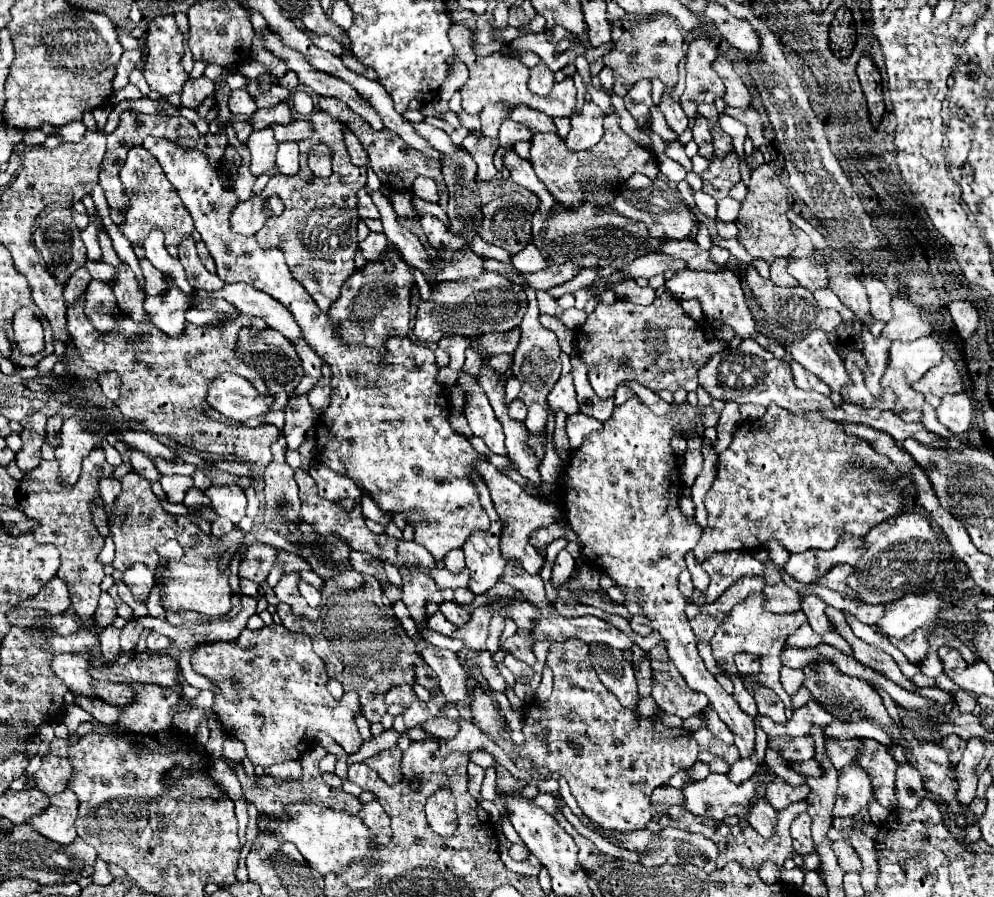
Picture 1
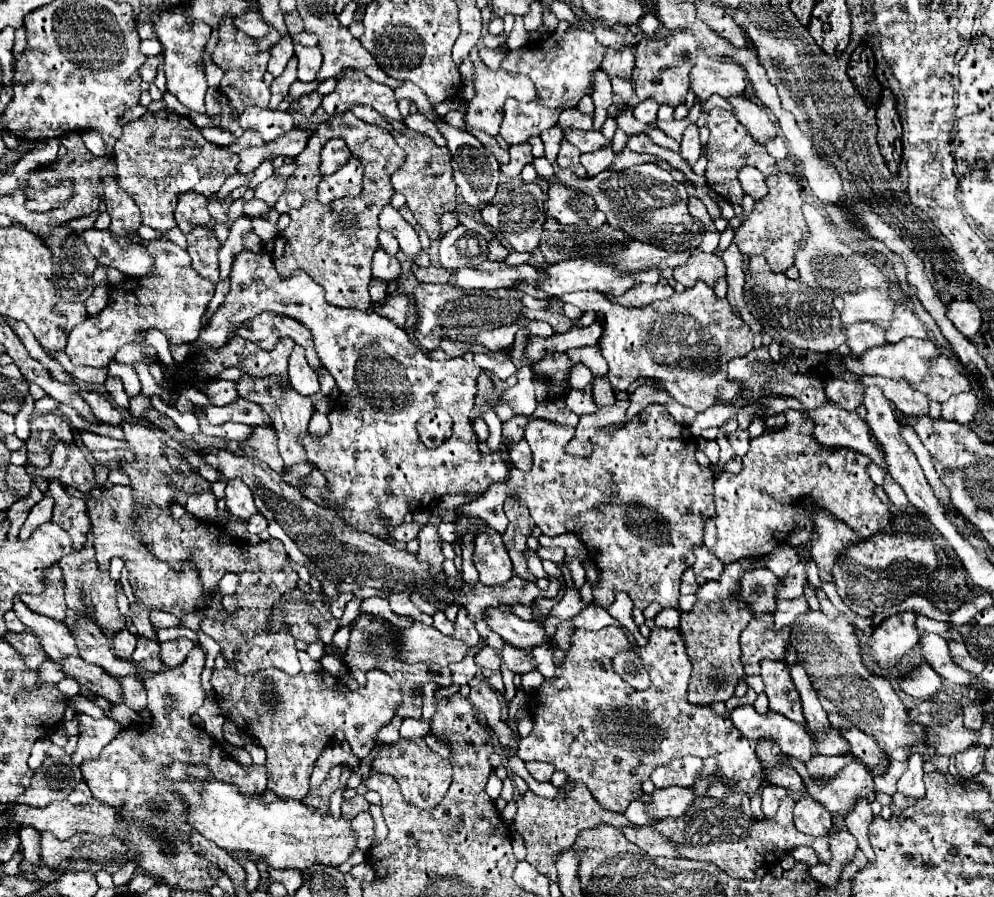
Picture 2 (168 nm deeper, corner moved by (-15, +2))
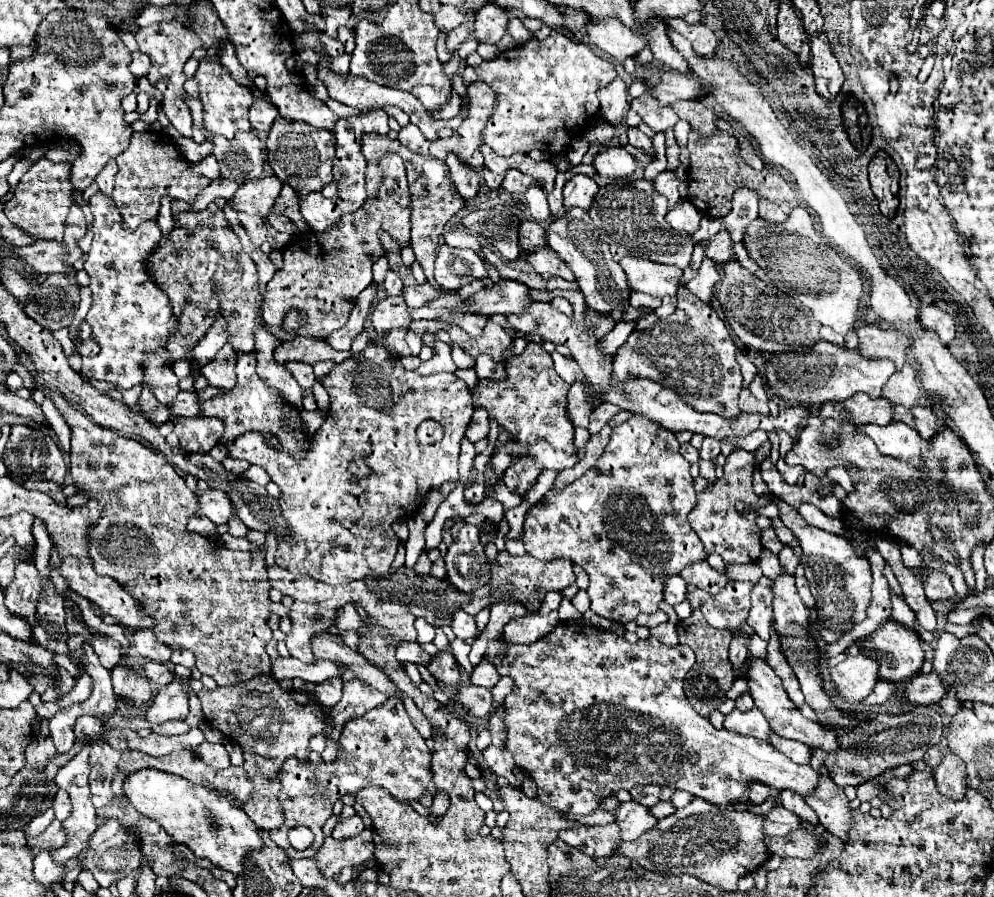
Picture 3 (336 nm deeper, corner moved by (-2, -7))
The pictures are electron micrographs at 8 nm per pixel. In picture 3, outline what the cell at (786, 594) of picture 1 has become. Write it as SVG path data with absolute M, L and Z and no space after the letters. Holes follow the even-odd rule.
M738 582L738 584L728 584L722 592L712 596L710 592L704 590L692 590L688 592L688 602L694 610L700 610L710 626L722 630L734 630L740 628L740 624L746 620L748 610L750 610L750 598L748 596L752 590L750 584Z

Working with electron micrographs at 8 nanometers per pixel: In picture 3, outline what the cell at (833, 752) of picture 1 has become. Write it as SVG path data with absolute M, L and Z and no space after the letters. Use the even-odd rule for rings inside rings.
M770 732L770 746L774 746L778 752L788 756L796 764L808 764L808 760L810 760L808 746L798 740L788 740L788 738L782 738L782 736Z

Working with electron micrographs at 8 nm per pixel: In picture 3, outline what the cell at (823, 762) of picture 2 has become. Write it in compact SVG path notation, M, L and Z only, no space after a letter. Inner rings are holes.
M918 706L912 712L890 716L890 714L878 714L870 718L868 722L862 722L858 728L852 730L840 730L838 732L838 744L832 752L822 752L815 749L810 760L810 766L816 769L820 764L830 767L830 777L840 788L846 786L858 786L866 780L872 780L880 776L884 770L922 760L924 754L936 746L946 730L948 716L940 712L940 708L934 706Z

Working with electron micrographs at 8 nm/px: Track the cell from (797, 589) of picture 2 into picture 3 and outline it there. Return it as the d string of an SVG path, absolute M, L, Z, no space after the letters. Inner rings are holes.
M762 576L758 584L752 588L752 608L748 614L748 624L756 630L756 634L762 640L770 638L770 624L772 624L772 598L770 596L770 584L774 584L770 578Z

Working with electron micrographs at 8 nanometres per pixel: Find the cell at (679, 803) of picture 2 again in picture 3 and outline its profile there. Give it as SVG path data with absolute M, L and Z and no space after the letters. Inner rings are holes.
M620 802L618 808L612 810L614 814L614 822L620 826L620 838L626 840L636 840L638 836L642 836L642 832L654 828L654 824L658 822L646 806L638 804L638 802Z

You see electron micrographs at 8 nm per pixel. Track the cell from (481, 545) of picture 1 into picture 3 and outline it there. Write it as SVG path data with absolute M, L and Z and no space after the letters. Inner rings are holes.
M464 524L444 556L448 580L464 592L472 592L486 584L490 562L480 544L478 526Z

